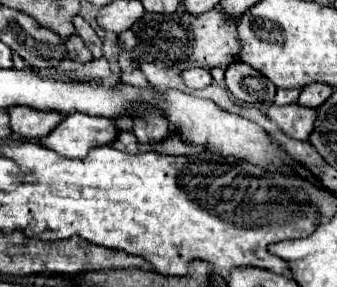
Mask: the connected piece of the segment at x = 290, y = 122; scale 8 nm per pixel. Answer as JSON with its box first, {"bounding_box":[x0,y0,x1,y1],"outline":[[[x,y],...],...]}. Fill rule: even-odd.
{"bounding_box":[266,105,316,139],"outline":[[[272,105],[266,113],[288,137],[292,139],[308,139],[312,133],[312,123],[316,121],[316,109],[294,105]]]}

